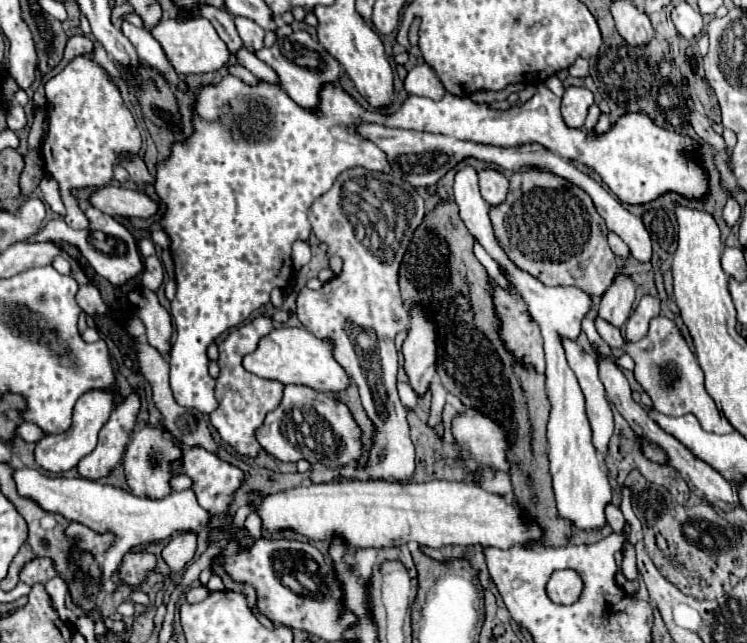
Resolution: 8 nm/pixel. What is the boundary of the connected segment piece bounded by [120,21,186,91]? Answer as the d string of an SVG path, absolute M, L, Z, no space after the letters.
M122 21L120 27L122 27L122 33L128 37L128 41L134 45L134 49L136 49L136 53L138 53L140 59L144 59L150 67L158 69L158 71L160 71L168 81L172 81L178 89L186 91L186 85L178 79L178 75L174 73L172 65L168 63L162 47L160 47L160 43L150 35L150 31L146 31L144 27L134 27L134 25L128 23L128 21Z

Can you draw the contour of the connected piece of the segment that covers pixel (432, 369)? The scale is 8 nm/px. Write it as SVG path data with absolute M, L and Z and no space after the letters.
M410 309L412 327L402 345L404 371L416 397L424 397L436 375L436 329L430 317L420 309Z

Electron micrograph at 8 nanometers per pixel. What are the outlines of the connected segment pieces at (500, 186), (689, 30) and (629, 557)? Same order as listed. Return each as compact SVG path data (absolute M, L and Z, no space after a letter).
M486 167L486 169L478 171L478 181L480 181L482 197L490 205L498 205L498 203L504 201L506 193L508 193L508 179L500 171Z
M686 1L678 3L674 9L672 9L672 21L678 29L680 35L684 35L686 39L694 39L696 35L702 33L702 15L692 9Z
M624 541L622 551L624 551L622 573L624 573L624 577L626 577L628 581L636 581L636 579L638 579L638 569L636 569L636 555L634 555L634 547L632 547L628 541Z

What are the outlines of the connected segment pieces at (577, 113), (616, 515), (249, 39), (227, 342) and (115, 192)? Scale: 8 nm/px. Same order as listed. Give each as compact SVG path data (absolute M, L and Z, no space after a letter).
M582 85L582 87L566 87L562 95L562 117L570 127L582 127L584 117L588 107L594 103L592 93Z
M614 503L606 505L606 519L608 519L608 523L612 525L614 531L622 531L622 527L624 527L624 515L622 515L622 511Z
M236 17L234 23L236 23L238 35L240 35L240 39L244 41L246 49L256 51L256 49L262 47L262 41L264 41L264 29L262 29L260 25L254 25L254 21L246 21L246 17Z
M262 315L262 317L256 317L248 323L244 323L238 329L234 329L218 345L218 349L220 349L220 359L218 359L220 377L216 379L216 399L218 399L220 407L214 413L210 413L210 423L218 429L220 437L228 445L232 445L238 453L242 453L246 457L256 457L262 451L262 447L258 445L258 441L254 437L254 431L262 425L264 415L278 407L280 397L282 397L282 389L284 389L284 385L278 381L268 381L268 379L262 379L262 377L256 377L252 373L244 371L244 367L240 363L246 353L256 349L258 339L262 335L266 335L270 329L272 329L272 319Z
M104 185L102 189L94 189L88 197L90 205L108 213L112 217L154 217L158 213L158 203L154 203L148 195L138 193L136 189L124 189L114 185Z

